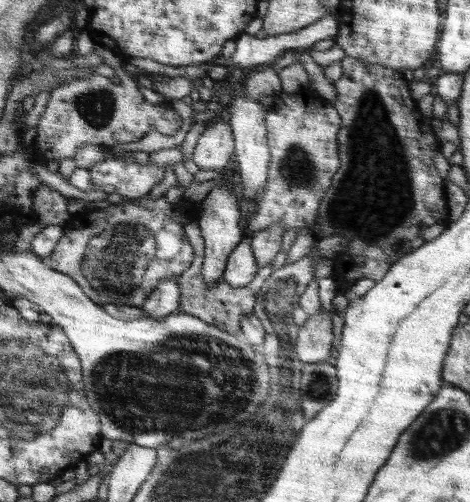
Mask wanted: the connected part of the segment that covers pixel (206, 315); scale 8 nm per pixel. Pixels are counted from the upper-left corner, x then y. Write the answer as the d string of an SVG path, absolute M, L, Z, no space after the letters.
M194 214L184 226L184 235L188 242L193 246L194 258L191 265L178 277L179 284L179 305L178 311L189 313L206 321L209 325L214 325L219 329L225 330L227 333L240 335L240 321L245 315L253 314L254 305L258 291L261 289L263 282L269 277L273 271L270 265L259 268L252 277L252 280L244 286L233 287L229 285L223 278L217 280L214 286L206 284L204 275L202 274L202 265L204 260L204 239L199 227L199 215Z

